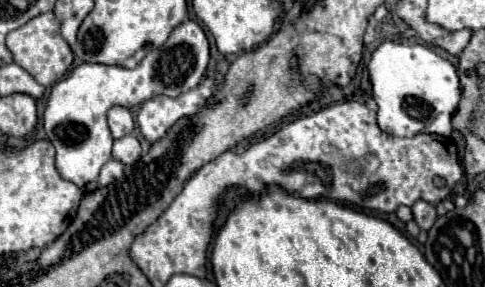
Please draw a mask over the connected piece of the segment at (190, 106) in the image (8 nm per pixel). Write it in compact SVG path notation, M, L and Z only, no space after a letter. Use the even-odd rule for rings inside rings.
M206 77L196 89L190 89L178 95L176 99L160 95L142 103L138 111L138 125L142 135L150 143L158 141L162 135L166 135L168 127L172 127L180 117L194 115L204 105L204 101L212 95L212 87L214 87L214 79Z

